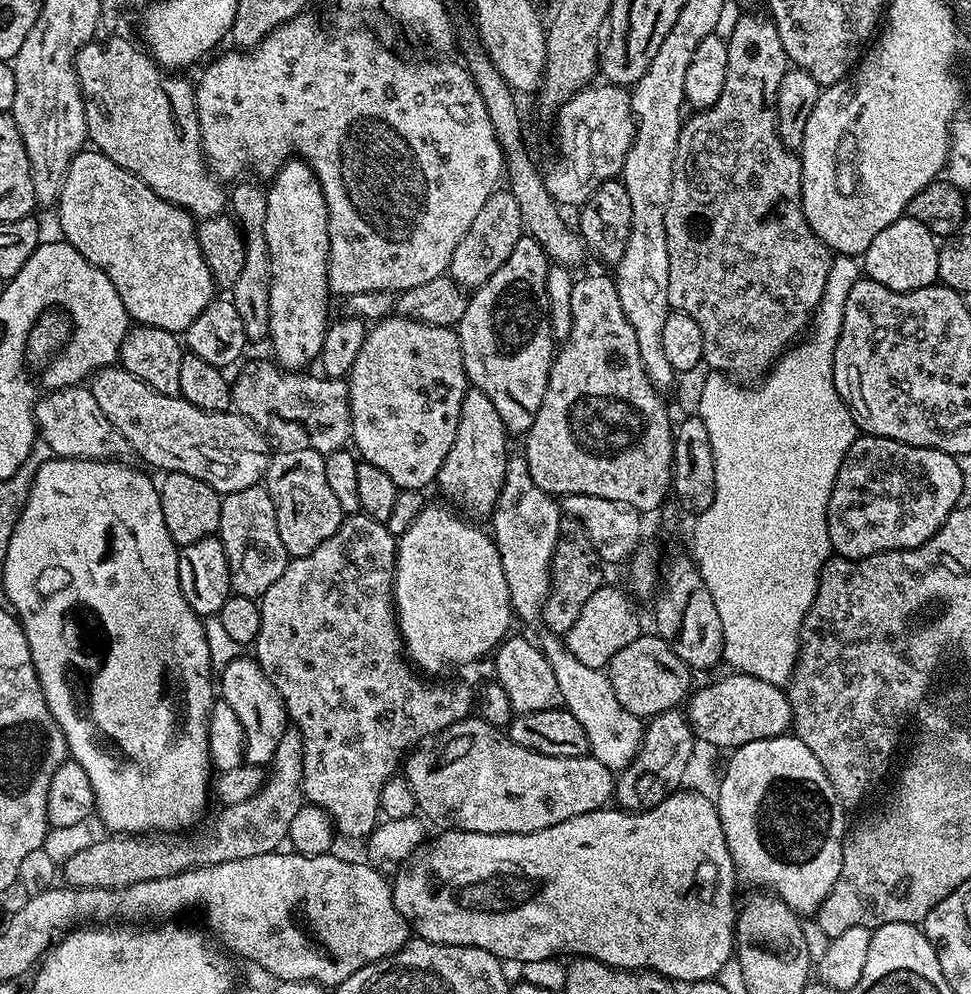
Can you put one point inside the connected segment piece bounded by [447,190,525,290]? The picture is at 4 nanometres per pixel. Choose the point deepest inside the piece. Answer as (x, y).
(496, 229)

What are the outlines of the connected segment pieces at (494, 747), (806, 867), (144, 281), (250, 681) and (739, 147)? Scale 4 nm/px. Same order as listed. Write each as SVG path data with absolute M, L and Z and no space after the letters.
M483 718L459 720L440 733L435 742L425 742L409 751L402 764L402 775L410 782L419 815L437 824L437 829L478 834L530 834L558 826L570 818L599 812L613 799L616 776L591 754L576 757L550 757L536 753L505 734Z
M795 734L746 742L746 746L735 749L729 756L732 757L722 768L720 792L714 803L736 867L737 881L741 885L753 884L751 887L756 890L767 890L801 917L811 917L820 909L826 894L830 894L830 886L838 882L846 835L845 809L834 794L834 786L830 786L830 778L826 778L826 770L822 770L822 762L814 758L810 746Z
M81 150L70 162L70 170L60 191L60 228L63 239L73 244L118 290L118 298L126 306L129 317L145 328L158 328L182 334L190 322L211 304L216 284L202 258L196 237L197 221L177 204L163 200L146 182L122 170L110 158L95 150Z
M242 654L237 660L226 665L219 673L218 692L224 701L234 710L234 714L238 714L238 722L242 722L245 761L261 766L271 765L274 758L274 750L278 750L278 742L281 740L284 731L290 726L290 721L278 690L274 690L270 678L266 678L262 666L255 658L248 657L247 660L247 655Z
M740 14L736 20L736 25L732 28L732 33L727 33L728 41L728 57L726 58L726 78L722 82L722 94L718 94L718 102L714 102L714 106L709 108L701 108L691 113L692 117L685 119L680 125L680 133L678 134L678 150L674 158L674 178L670 186L670 202L666 206L666 246L670 254L670 286L668 287L669 305L677 312L685 312L690 314L690 318L694 318L694 322L698 322L698 330L702 330L702 342L704 343L703 363L709 364L711 371L716 374L723 374L736 382L756 382L767 373L768 369L788 351L789 347L801 339L802 333L809 327L812 319L812 313L816 311L818 302L822 296L822 290L826 288L826 274L830 274L830 262L833 253L822 242L822 238L818 238L810 230L810 226L806 222L806 214L802 210L802 202L800 201L800 183L802 182L802 170L800 169L799 155L793 149L786 148L782 142L782 138L778 134L778 126L776 125L776 95L778 94L778 86L782 82L785 72L790 67L790 61L786 50L782 50L782 42L778 38L778 30L776 23L767 15L761 14Z

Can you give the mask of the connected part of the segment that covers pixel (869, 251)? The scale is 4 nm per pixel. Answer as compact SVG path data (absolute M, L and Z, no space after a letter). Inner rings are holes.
M903 215L899 220L890 222L874 242L864 251L862 257L862 272L865 277L890 290L909 292L925 288L938 280L938 254L940 244L937 237L922 222L910 215Z

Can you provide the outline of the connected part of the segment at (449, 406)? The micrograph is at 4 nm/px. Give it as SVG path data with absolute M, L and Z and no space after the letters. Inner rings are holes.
M393 314L387 316L385 320L375 321L368 329L368 337L366 342L362 342L362 350L358 350L358 358L354 358L354 366L349 370L346 377L348 382L348 401L350 402L350 418L352 419L352 434L350 437L351 443L356 443L355 451L358 453L359 459L365 464L373 464L378 466L378 470L382 470L390 478L394 478L397 489L402 488L419 488L421 490L427 489L427 484L430 485L435 481L436 475L442 470L442 462L446 462L446 454L450 454L450 446L454 446L454 434L458 434L458 422L460 421L460 415L462 414L462 398L464 393L468 391L470 385L468 383L468 375L464 373L464 359L462 358L462 346L460 345L460 337L452 328L443 328L442 326L434 326L433 324L427 324L421 320L412 320L409 316L402 316L399 314Z

